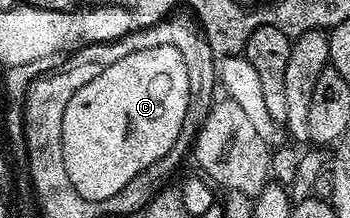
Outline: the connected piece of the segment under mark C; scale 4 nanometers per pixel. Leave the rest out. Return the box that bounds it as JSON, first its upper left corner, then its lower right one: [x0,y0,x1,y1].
[62,46,190,200]

